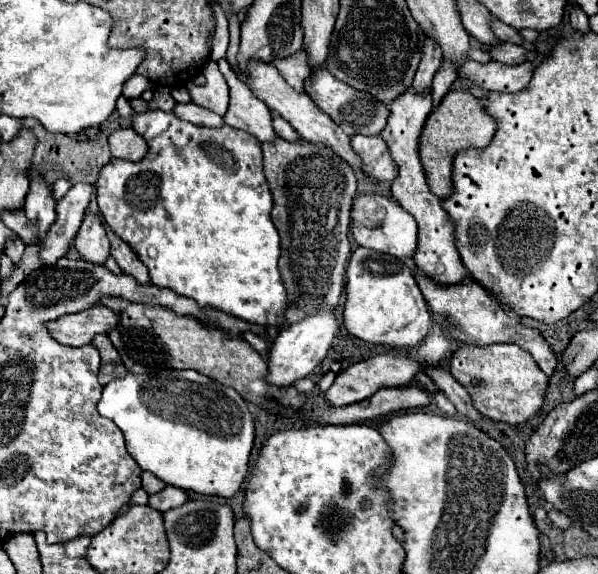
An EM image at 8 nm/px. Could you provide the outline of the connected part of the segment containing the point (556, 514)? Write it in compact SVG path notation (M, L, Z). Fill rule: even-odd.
M541 500L541 506L549 512L549 520L557 526L557 528L561 528L561 530L567 530L569 526L571 526L571 520L563 514L563 512L559 512L553 504L549 504L549 502L545 502L545 500Z

